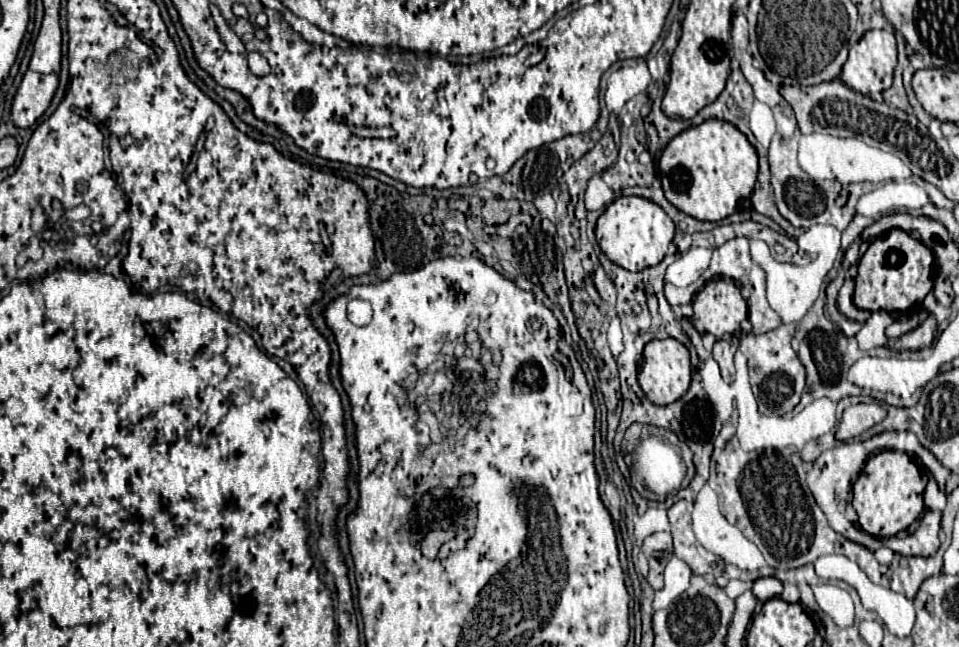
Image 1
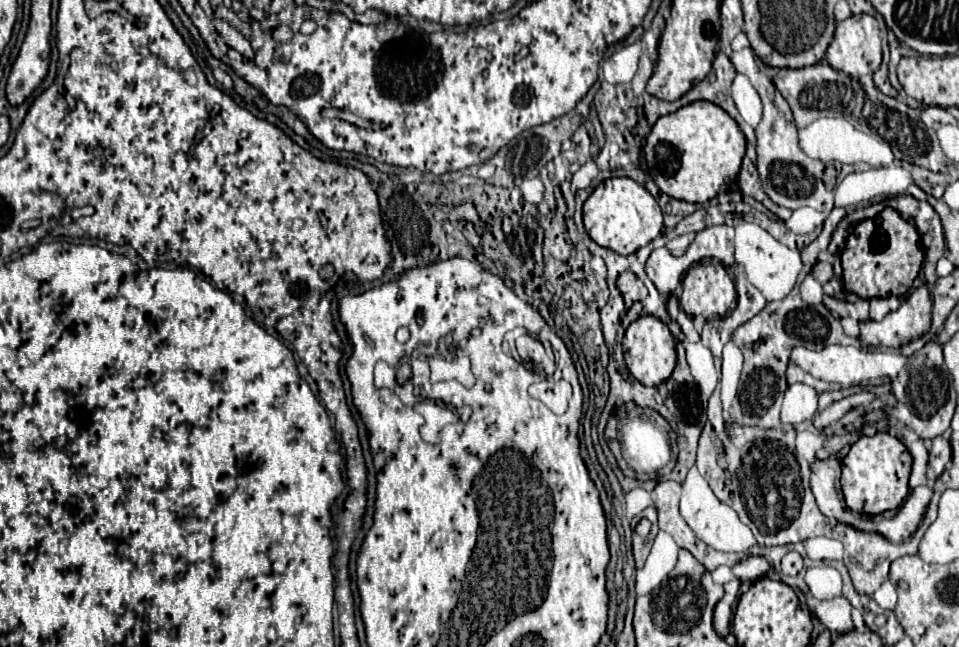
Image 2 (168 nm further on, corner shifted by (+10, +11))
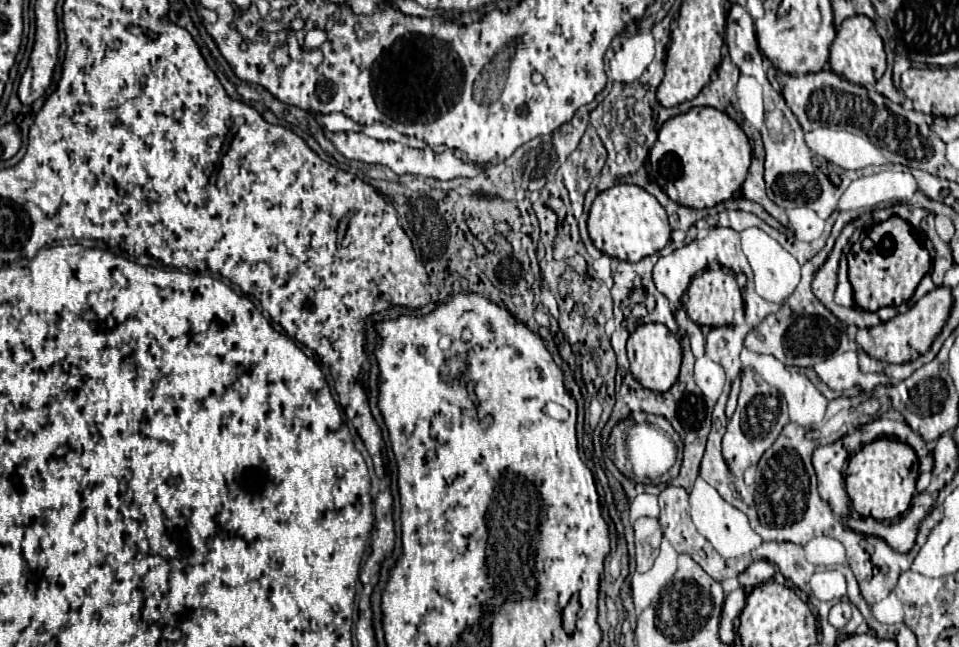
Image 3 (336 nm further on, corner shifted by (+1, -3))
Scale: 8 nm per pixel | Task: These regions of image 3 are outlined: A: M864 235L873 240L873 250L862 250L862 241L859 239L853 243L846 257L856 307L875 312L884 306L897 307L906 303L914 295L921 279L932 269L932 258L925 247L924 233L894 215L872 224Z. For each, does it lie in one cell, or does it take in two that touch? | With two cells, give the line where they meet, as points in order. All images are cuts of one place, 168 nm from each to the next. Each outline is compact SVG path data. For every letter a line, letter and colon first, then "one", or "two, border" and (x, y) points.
A: one

